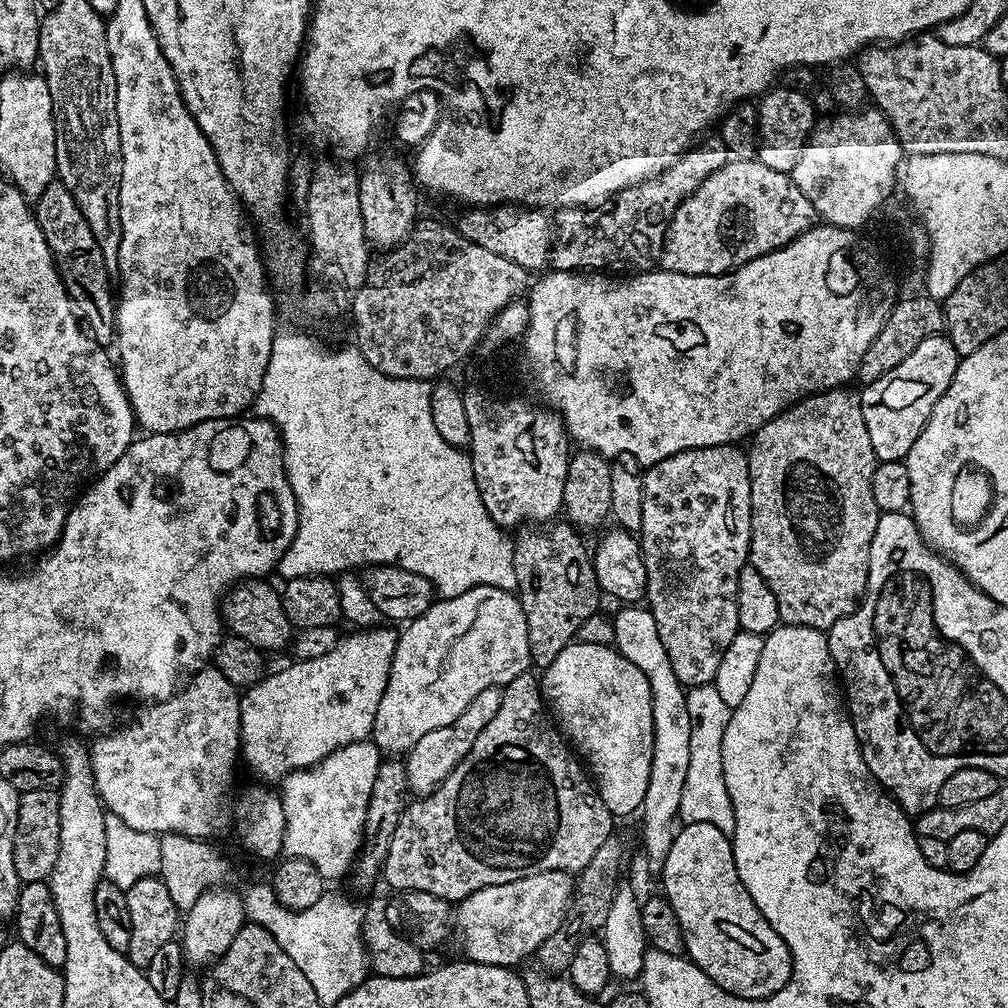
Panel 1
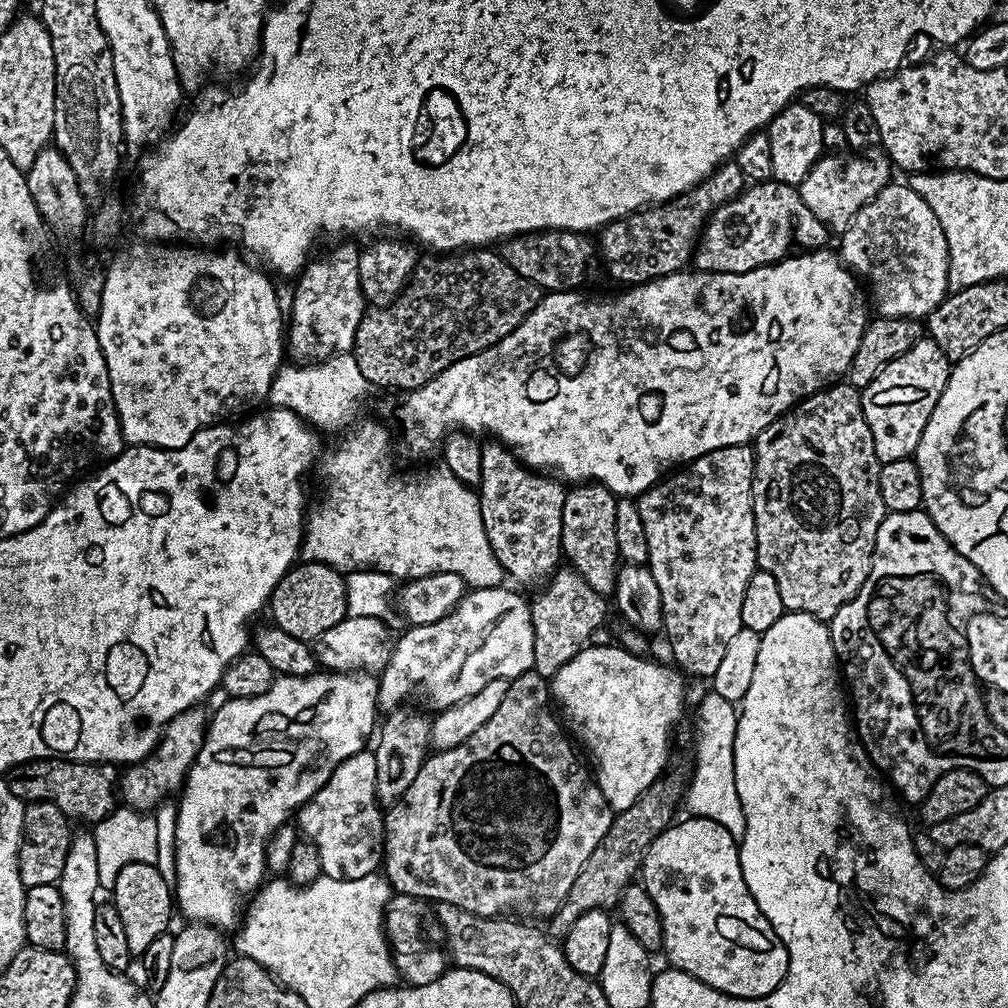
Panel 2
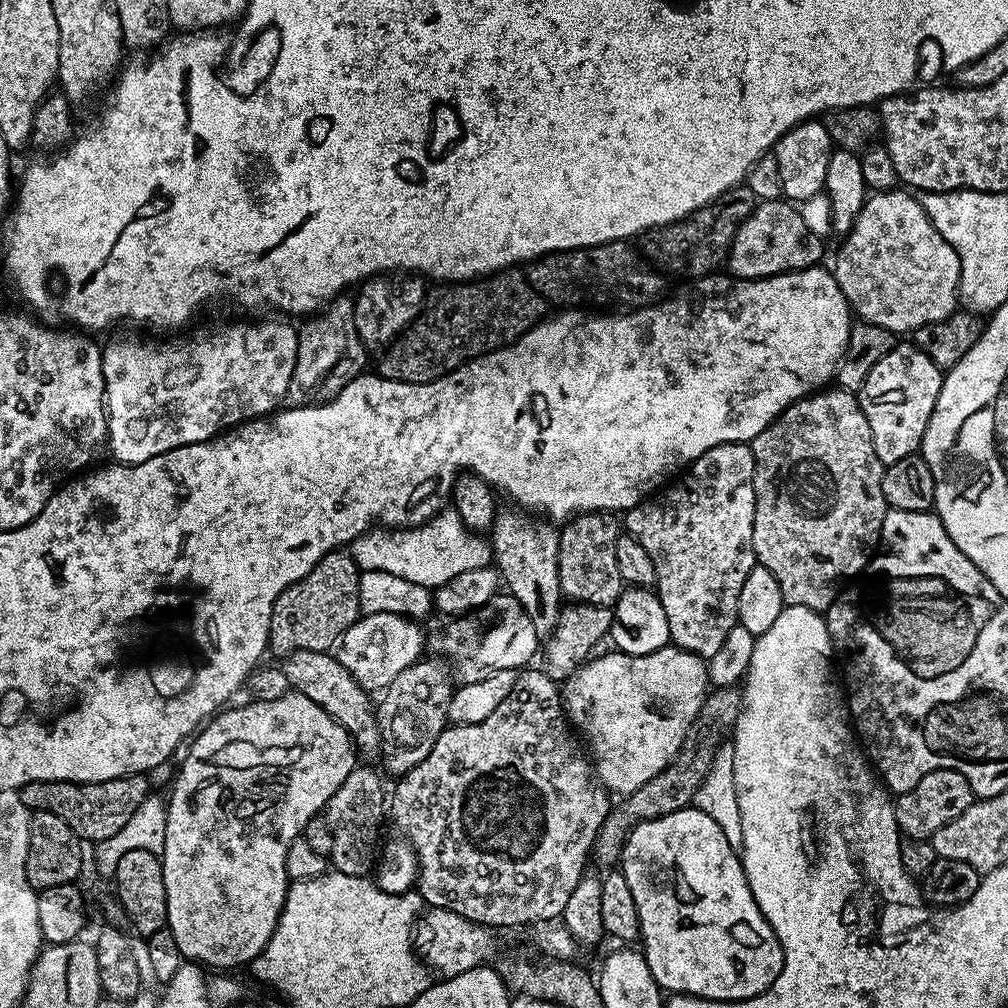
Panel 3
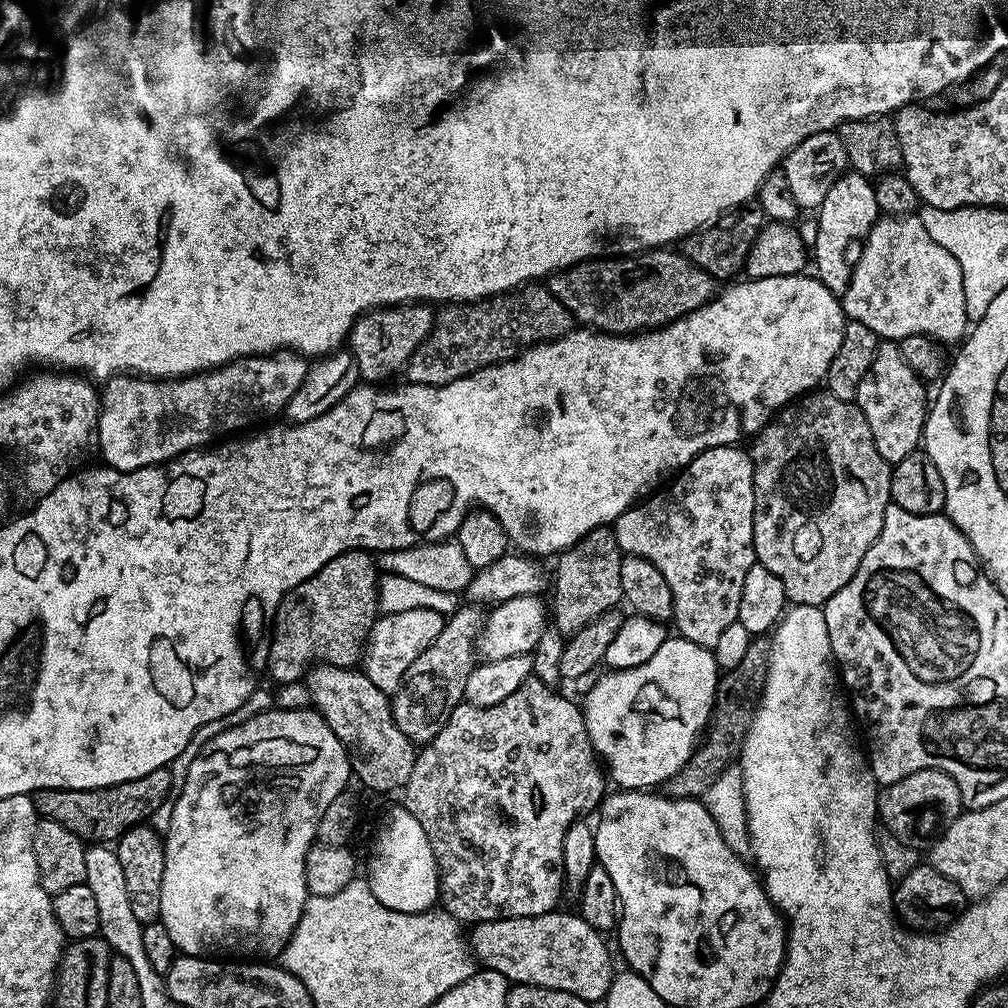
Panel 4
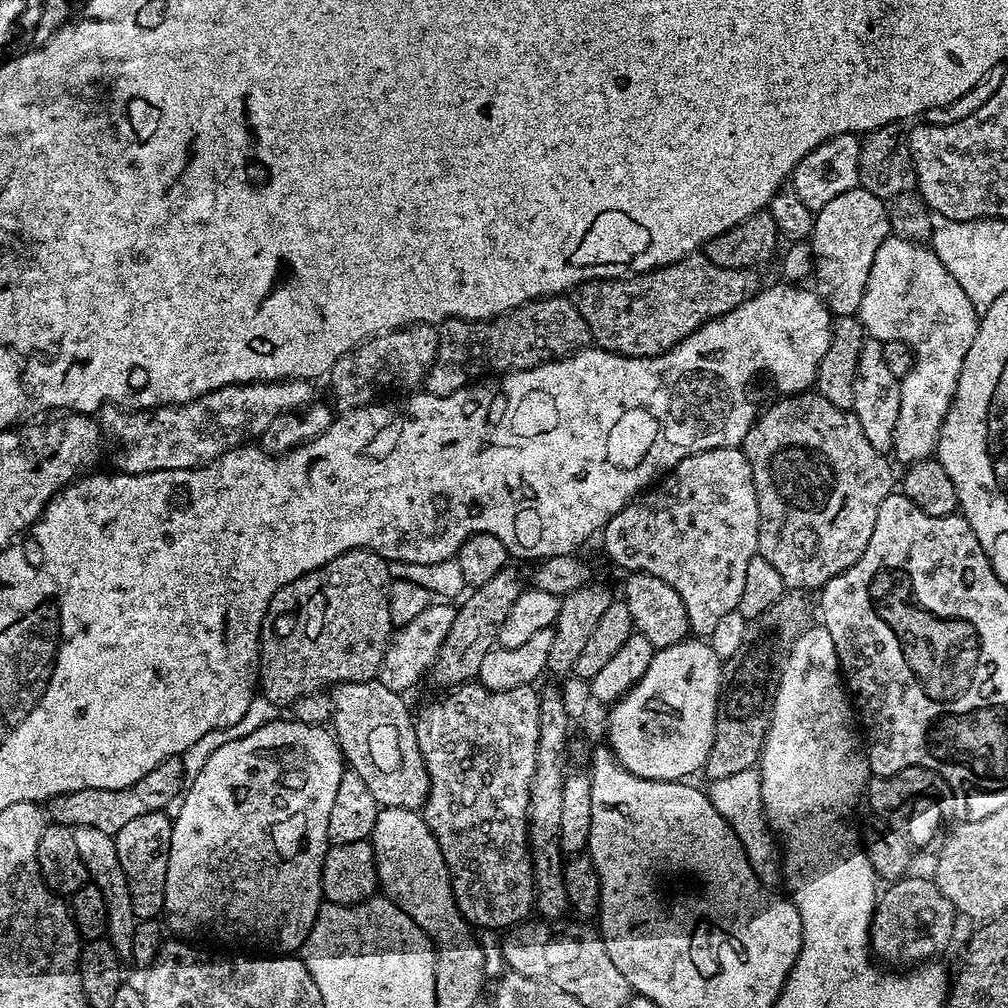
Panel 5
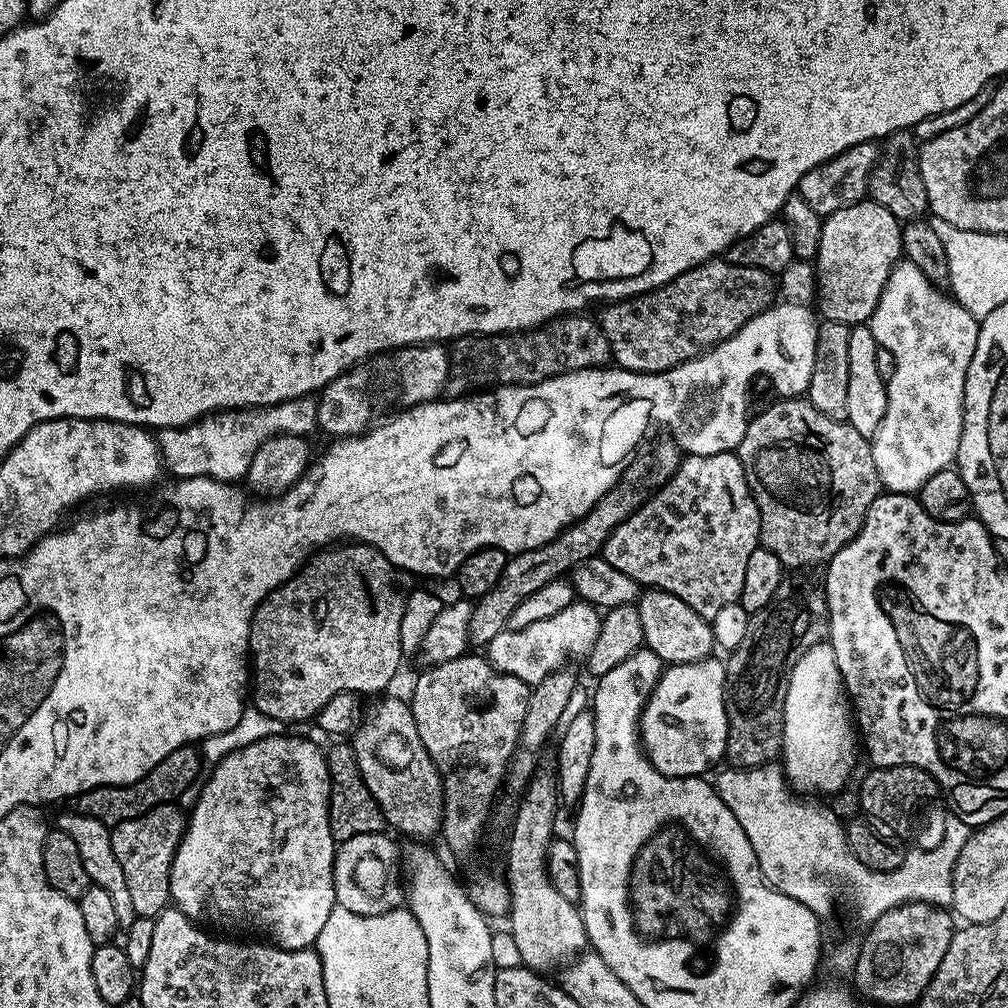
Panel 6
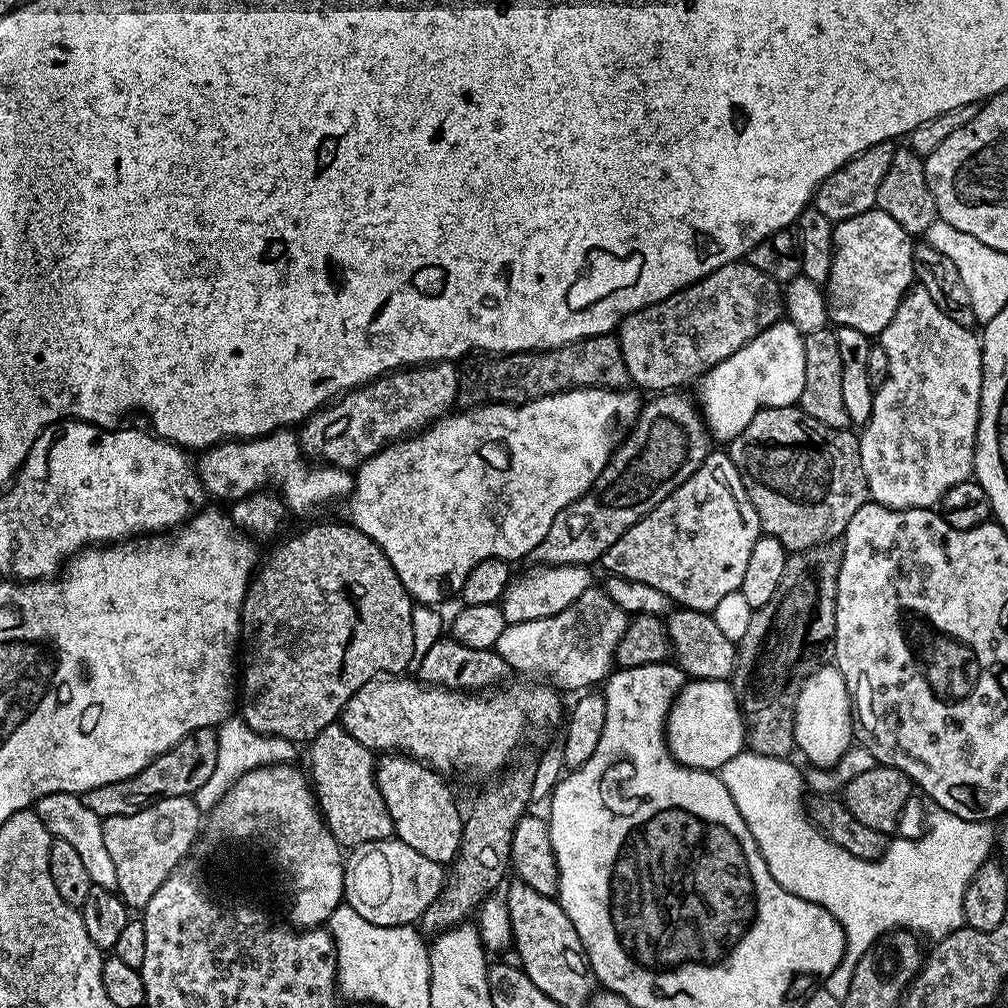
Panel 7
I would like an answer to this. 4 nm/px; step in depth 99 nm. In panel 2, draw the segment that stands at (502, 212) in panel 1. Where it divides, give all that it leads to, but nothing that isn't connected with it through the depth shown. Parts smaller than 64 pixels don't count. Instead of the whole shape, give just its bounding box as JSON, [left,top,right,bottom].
[502,232,598,292]

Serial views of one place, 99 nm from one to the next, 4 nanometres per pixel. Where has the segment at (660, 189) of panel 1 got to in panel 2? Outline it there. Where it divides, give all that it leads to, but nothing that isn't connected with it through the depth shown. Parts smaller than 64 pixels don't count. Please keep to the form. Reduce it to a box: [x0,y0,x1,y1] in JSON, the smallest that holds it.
[598,162,746,286]

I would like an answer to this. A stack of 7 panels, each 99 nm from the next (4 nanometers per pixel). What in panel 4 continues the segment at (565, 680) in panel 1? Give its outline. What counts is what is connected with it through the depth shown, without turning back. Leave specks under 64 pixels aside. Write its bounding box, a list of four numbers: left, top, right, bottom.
[582,634,718,790]

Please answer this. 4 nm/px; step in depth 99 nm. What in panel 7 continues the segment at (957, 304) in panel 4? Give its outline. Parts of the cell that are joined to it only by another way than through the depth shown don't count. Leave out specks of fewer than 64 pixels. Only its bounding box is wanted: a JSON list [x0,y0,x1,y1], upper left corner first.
[858,286,982,509]

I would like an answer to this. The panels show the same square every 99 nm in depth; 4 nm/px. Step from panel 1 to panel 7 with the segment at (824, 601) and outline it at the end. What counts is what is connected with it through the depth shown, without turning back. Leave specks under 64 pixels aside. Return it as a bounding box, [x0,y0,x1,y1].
[730,406,869,553]

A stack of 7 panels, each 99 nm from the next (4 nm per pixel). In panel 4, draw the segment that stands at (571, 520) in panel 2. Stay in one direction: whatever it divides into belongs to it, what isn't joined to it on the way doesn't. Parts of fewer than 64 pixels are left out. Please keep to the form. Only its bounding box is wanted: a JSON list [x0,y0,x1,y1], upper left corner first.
[550,527,623,638]

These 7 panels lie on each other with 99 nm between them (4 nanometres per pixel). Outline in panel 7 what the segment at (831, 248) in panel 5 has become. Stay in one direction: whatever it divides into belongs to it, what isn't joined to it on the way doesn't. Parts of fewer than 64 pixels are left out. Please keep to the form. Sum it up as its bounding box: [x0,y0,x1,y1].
[826,208,916,338]

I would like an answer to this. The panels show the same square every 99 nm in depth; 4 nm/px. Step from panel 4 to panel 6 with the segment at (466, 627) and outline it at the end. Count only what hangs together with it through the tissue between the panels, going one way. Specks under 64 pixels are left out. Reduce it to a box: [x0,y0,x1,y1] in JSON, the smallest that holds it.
[468,438,682,646]

